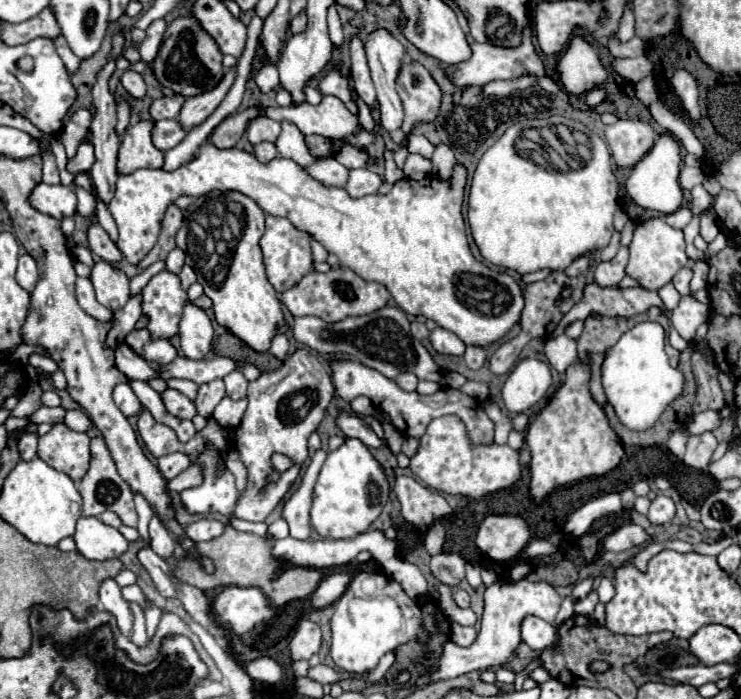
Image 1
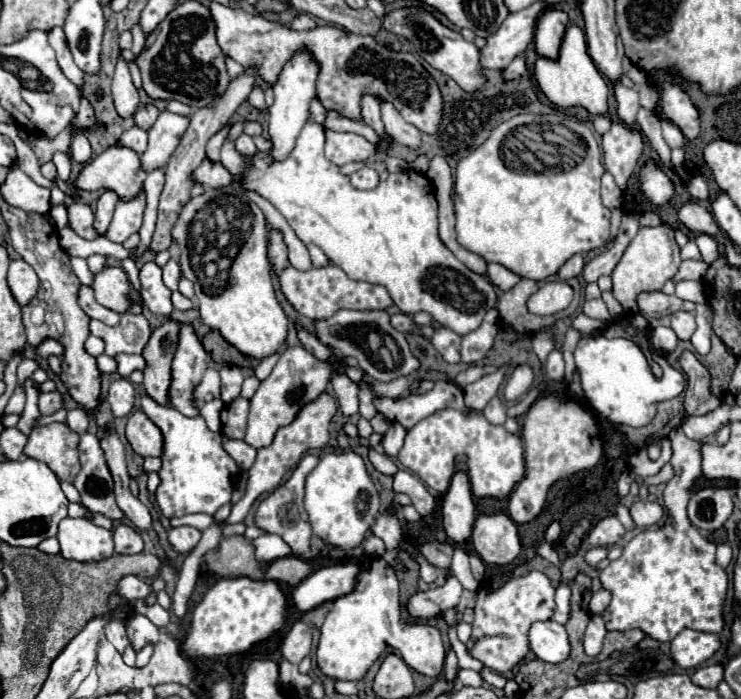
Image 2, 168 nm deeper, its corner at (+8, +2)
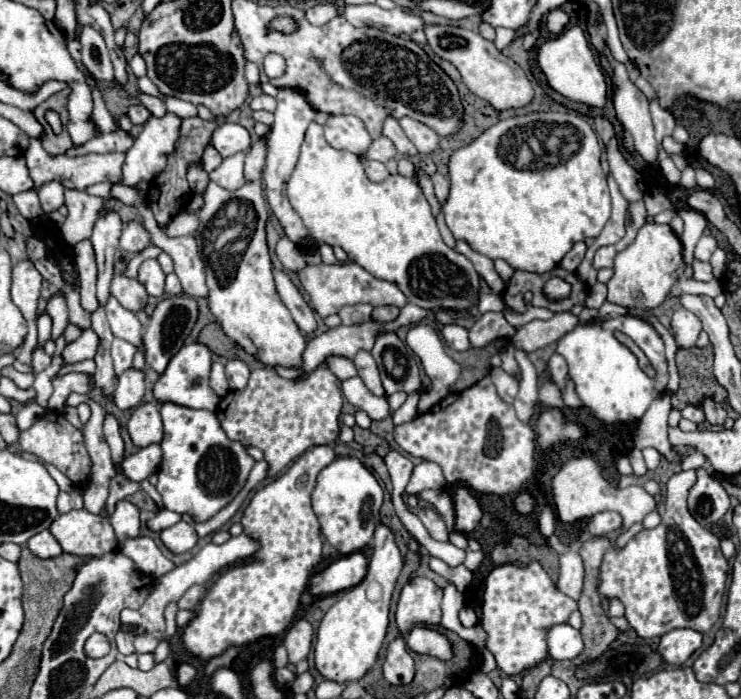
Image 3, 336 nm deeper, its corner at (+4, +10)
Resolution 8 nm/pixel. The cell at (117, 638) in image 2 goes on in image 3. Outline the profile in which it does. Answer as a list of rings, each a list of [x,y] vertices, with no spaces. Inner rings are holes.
[[[119,631],[119,633],[117,633],[117,649],[119,649],[121,655],[131,655],[131,653],[135,653],[133,639],[131,639],[129,633],[125,633],[125,631]]]

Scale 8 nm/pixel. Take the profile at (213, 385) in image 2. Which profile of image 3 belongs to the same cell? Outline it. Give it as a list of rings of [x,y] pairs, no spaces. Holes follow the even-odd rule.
[[[213,363],[213,369],[211,369],[211,389],[223,397],[227,391],[229,391],[229,385],[227,385],[227,377],[225,377],[225,367],[221,363]]]

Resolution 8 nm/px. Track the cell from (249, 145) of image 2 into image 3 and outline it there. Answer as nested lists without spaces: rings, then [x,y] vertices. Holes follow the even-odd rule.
[[[227,121],[219,125],[219,129],[215,129],[211,145],[221,153],[221,157],[231,157],[239,151],[245,153],[251,149],[251,135],[243,125]]]

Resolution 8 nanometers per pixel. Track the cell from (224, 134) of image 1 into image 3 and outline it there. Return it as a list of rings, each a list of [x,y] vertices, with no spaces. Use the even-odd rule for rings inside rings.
[[[207,145],[205,153],[203,153],[203,169],[209,173],[209,171],[217,169],[221,165],[221,161],[223,161],[223,157],[219,155],[219,151],[213,145]]]

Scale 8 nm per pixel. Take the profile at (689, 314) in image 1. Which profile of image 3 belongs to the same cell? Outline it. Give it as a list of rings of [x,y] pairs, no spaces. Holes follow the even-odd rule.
[[[677,309],[673,313],[671,333],[673,333],[673,337],[675,337],[675,341],[677,341],[679,347],[691,347],[691,345],[695,345],[695,341],[699,337],[699,331],[701,331],[701,321],[691,311]]]

